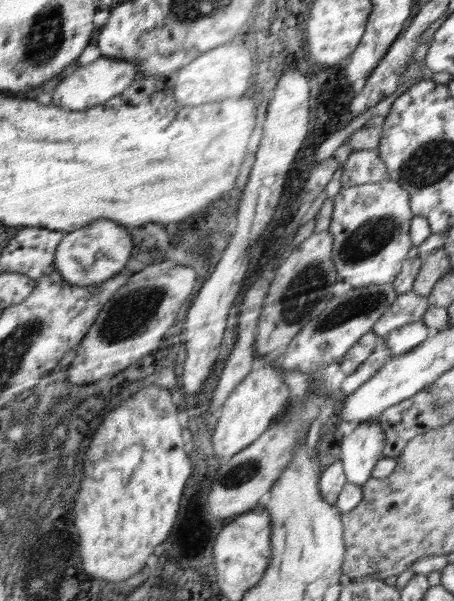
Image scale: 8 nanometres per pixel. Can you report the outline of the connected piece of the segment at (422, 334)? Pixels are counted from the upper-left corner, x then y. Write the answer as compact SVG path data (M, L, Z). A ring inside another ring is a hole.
M421 320L412 322L410 325L395 329L384 337L384 342L391 351L392 357L407 354L420 345L430 337L427 324Z

